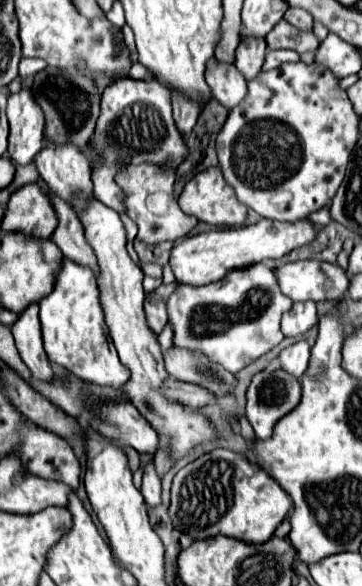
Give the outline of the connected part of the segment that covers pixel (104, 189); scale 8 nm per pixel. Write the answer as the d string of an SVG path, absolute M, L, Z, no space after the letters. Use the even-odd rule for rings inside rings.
M122 77L110 83L102 93L100 117L90 141L104 157L104 165L92 169L94 197L118 213L124 213L124 203L122 203L124 195L120 187L114 187L116 165L158 163L158 165L176 167L182 163L182 159L188 153L188 147L182 135L178 135L178 129L174 127L172 121L172 93L156 79L136 81L130 77Z

